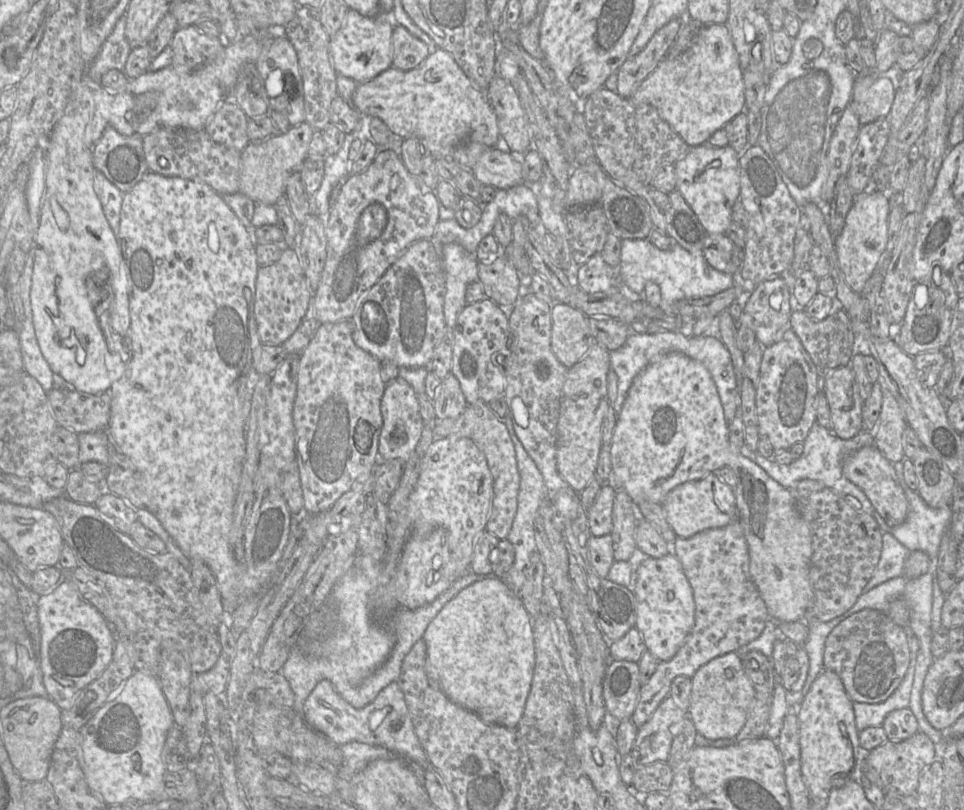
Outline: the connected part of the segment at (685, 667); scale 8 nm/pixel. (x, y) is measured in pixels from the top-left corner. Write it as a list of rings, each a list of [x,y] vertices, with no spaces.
[[[738,518],[720,528],[703,530],[690,538],[677,537],[672,552],[680,561],[687,580],[693,590],[695,602],[695,622],[677,653],[668,661],[659,661],[654,674],[647,683],[641,685],[636,708],[631,717],[636,727],[643,726],[653,715],[659,704],[670,696],[670,686],[677,676],[692,678],[696,671],[710,660],[737,650],[762,633],[766,621],[770,619],[767,607],[750,574],[748,544]]]

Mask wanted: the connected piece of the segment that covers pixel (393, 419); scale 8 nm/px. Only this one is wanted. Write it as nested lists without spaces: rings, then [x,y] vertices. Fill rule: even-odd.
[[[397,377],[385,384],[380,409],[383,424],[379,436],[378,461],[397,459],[405,464],[415,451],[424,428],[416,393],[404,379]]]

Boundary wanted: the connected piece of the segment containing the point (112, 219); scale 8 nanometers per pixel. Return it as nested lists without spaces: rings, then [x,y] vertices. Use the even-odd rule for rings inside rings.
[[[94,168],[94,190],[101,202],[104,215],[117,238],[120,225],[122,193],[99,170]]]

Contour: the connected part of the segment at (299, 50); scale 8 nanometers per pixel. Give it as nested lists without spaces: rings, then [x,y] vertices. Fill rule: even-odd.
[[[298,6],[294,18],[285,27],[285,35],[297,54],[304,92],[305,121],[316,131],[323,130],[329,123],[329,108],[338,94],[337,72],[330,55],[330,36],[324,30],[318,8]]]

